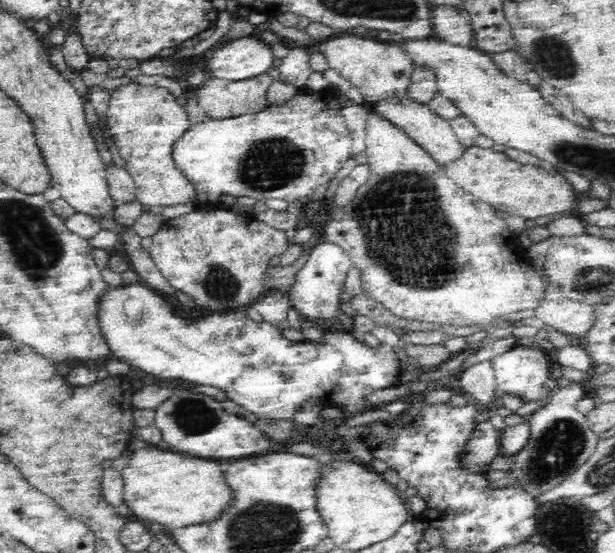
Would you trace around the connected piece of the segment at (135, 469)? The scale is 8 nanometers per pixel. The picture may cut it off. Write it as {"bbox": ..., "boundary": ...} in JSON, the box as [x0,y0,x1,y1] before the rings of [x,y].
{"bbox":[119,448,228,530],"boundary":[[[138,448],[129,451],[119,476],[123,481],[123,502],[130,508],[136,520],[153,520],[165,526],[167,530],[174,527],[188,526],[190,523],[209,521],[217,517],[218,510],[226,506],[226,486],[222,486],[222,466],[228,462],[210,462],[202,458],[190,458],[174,451],[158,448]]]}

